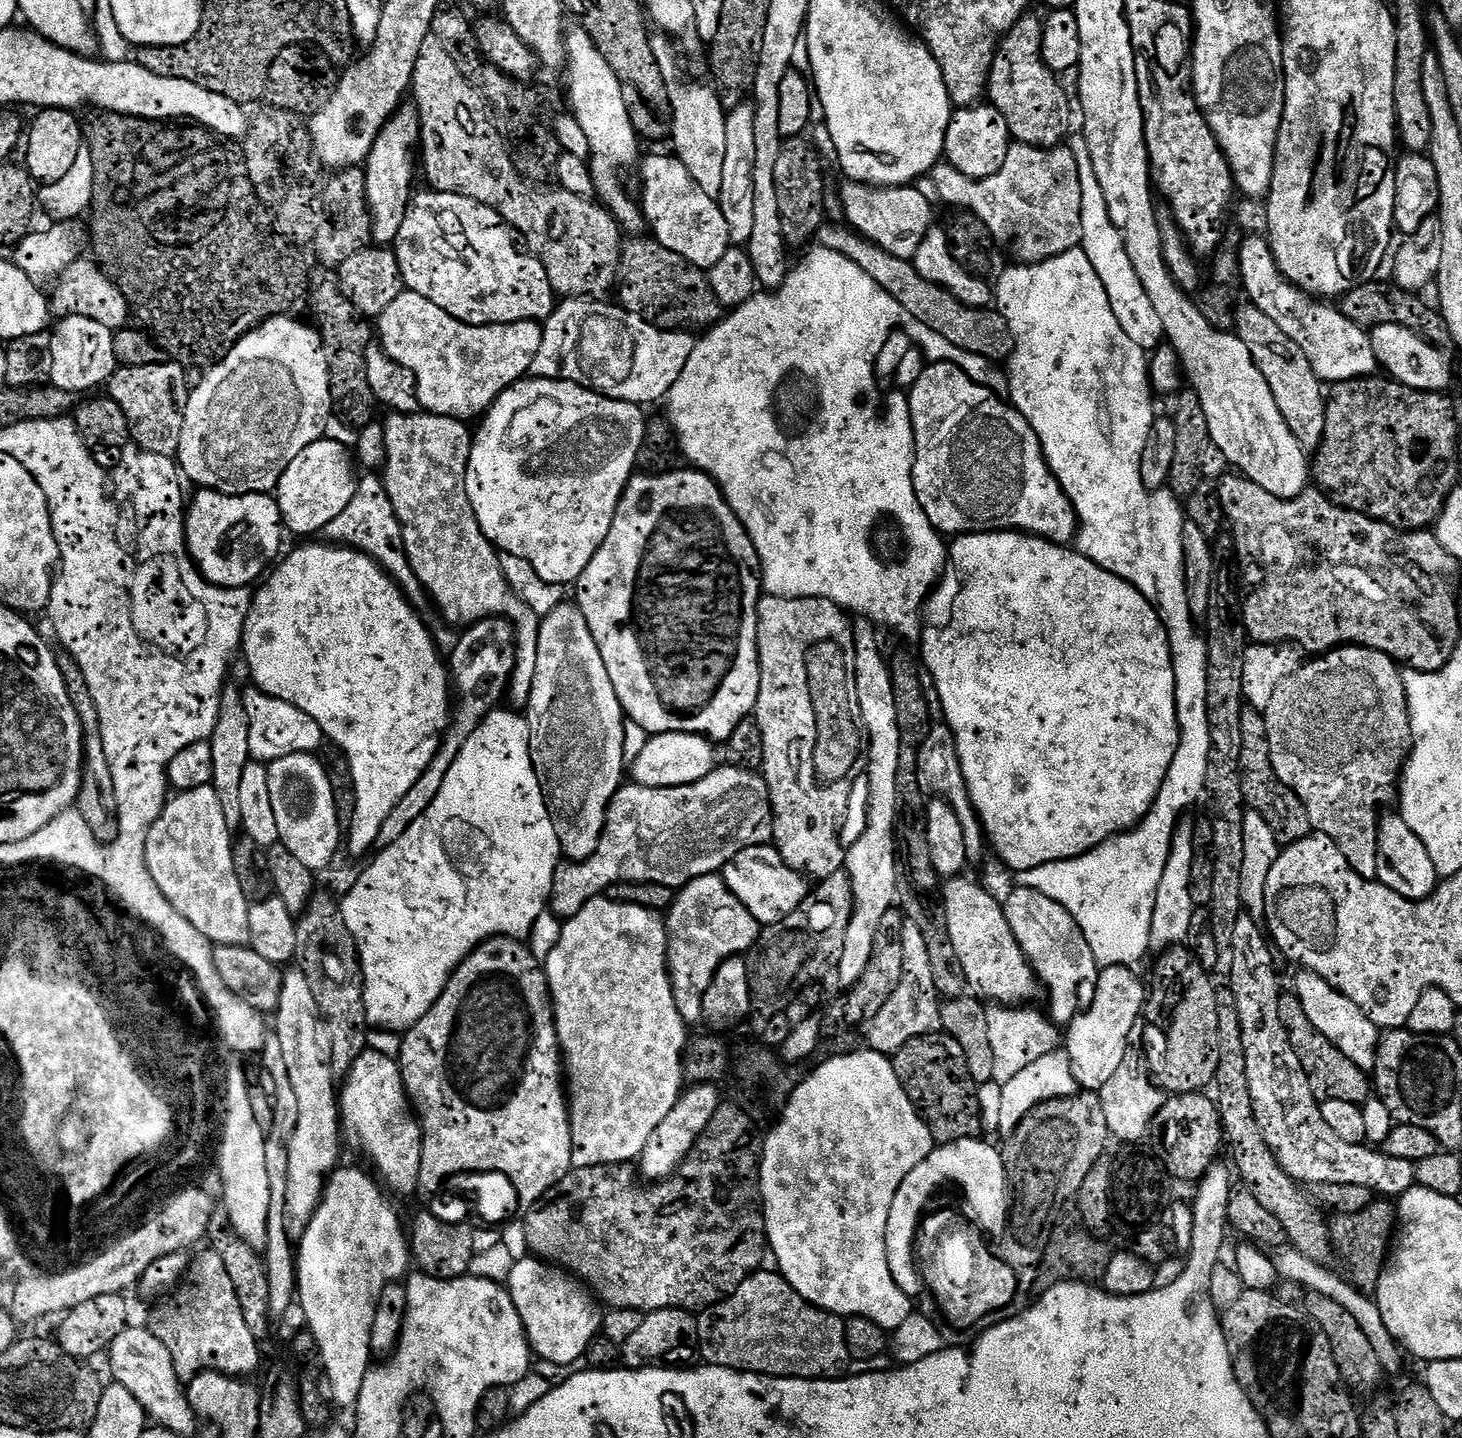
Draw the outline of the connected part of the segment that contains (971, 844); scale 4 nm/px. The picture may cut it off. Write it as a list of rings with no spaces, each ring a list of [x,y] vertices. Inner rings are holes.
[[[933,723],[925,731],[920,746],[916,749],[916,769],[920,790],[925,794],[935,794],[937,797],[948,800],[950,806],[954,806],[954,814],[958,814],[958,822],[962,822],[962,835],[966,838],[968,863],[975,866],[980,860],[980,851],[986,848],[984,826],[980,822],[980,815],[976,813],[976,807],[972,805],[970,790],[962,774],[962,766],[956,753],[956,736],[947,723],[939,723]]]

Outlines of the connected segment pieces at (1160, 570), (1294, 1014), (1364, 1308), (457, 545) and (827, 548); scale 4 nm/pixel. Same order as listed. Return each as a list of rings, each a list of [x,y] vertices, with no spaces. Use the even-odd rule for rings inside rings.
[[[1079,247],[1074,250],[1066,250],[1064,254],[1046,258],[1037,264],[1020,262],[1015,266],[1017,268],[1006,269],[997,280],[994,280],[994,304],[1002,314],[1004,321],[1008,324],[1008,335],[1012,338],[1012,355],[1006,361],[1006,367],[1008,367],[1007,399],[1013,408],[1018,409],[1027,418],[1030,426],[1034,430],[1034,434],[1038,434],[1038,442],[1042,446],[1046,462],[1050,466],[1050,470],[1058,478],[1062,490],[1068,495],[1070,502],[1074,506],[1078,521],[1076,539],[1074,541],[1075,551],[1093,560],[1102,570],[1106,570],[1115,576],[1121,576],[1127,584],[1133,584],[1151,602],[1152,608],[1158,614],[1158,618],[1168,635],[1168,645],[1170,646],[1170,654],[1172,655],[1174,682],[1176,683],[1176,717],[1178,718],[1178,726],[1180,727],[1180,741],[1178,742],[1178,750],[1174,754],[1174,762],[1170,762],[1170,770],[1162,782],[1160,792],[1156,795],[1156,800],[1152,803],[1152,809],[1145,814],[1135,828],[1129,828],[1121,832],[1118,836],[1112,836],[1106,842],[1099,844],[1094,850],[1090,850],[1081,856],[1075,856],[1073,860],[1055,860],[1049,864],[1034,866],[1034,870],[1026,870],[1025,872],[1019,873],[1018,884],[1019,887],[1033,888],[1034,890],[1038,890],[1040,894],[1046,894],[1046,898],[1050,898],[1054,902],[1061,904],[1076,919],[1078,926],[1082,930],[1082,934],[1086,934],[1086,942],[1090,942],[1090,950],[1094,954],[1096,963],[1101,969],[1118,966],[1119,964],[1136,966],[1136,963],[1144,955],[1149,955],[1150,952],[1148,943],[1150,942],[1150,918],[1154,914],[1154,898],[1158,894],[1158,882],[1162,882],[1162,870],[1166,870],[1166,858],[1170,858],[1170,846],[1176,833],[1178,818],[1183,817],[1187,813],[1184,811],[1195,800],[1197,803],[1203,797],[1204,783],[1206,782],[1206,766],[1210,762],[1210,718],[1206,714],[1208,642],[1198,627],[1198,620],[1192,617],[1192,604],[1188,601],[1190,590],[1184,581],[1182,532],[1183,524],[1186,521],[1186,512],[1182,507],[1181,501],[1172,493],[1171,488],[1165,486],[1153,490],[1142,482],[1142,470],[1140,469],[1142,466],[1142,450],[1146,450],[1146,438],[1150,435],[1150,426],[1154,426],[1154,422],[1158,419],[1158,412],[1156,412],[1155,406],[1152,405],[1154,391],[1152,385],[1149,383],[1148,377],[1149,357],[1146,355],[1145,349],[1138,347],[1127,336],[1126,330],[1122,330],[1122,326],[1118,326],[1118,318],[1114,318],[1114,310],[1110,306],[1110,298],[1106,298],[1106,286],[1102,286],[1102,278],[1098,278],[1093,264],[1090,263],[1090,258],[1086,258],[1083,248]]]
[[[1294,994],[1281,995],[1278,1002],[1278,1014],[1283,1018],[1290,1042],[1294,1046],[1294,1054],[1298,1054],[1298,1062],[1302,1062],[1304,1072],[1310,1082],[1310,1090],[1318,1101],[1354,1102],[1363,1106],[1373,1099],[1374,1084],[1369,1073],[1363,1072],[1338,1046],[1334,1046],[1318,1030],[1314,1030],[1314,1022],[1306,1018],[1306,1010],[1302,1010],[1300,999]]]
[[[1293,1248],[1283,1249],[1277,1257],[1276,1270],[1277,1275],[1295,1284],[1297,1287],[1306,1289],[1309,1293],[1322,1294],[1326,1298],[1342,1306],[1344,1310],[1356,1319],[1358,1326],[1365,1331],[1366,1338],[1370,1341],[1370,1346],[1374,1349],[1374,1354],[1378,1357],[1378,1362],[1382,1366],[1385,1375],[1392,1377],[1402,1370],[1402,1358],[1404,1359],[1402,1350],[1382,1319],[1381,1311],[1378,1310],[1376,1302],[1363,1292],[1358,1291],[1353,1285],[1342,1276],[1341,1278],[1330,1271],[1329,1267],[1320,1265],[1312,1259],[1306,1258],[1302,1253]],[[1308,1288],[1308,1289],[1307,1289]]]
[[[419,410],[414,413],[392,412],[388,417],[389,420],[383,421],[384,426],[384,459],[382,461],[382,479],[384,489],[390,498],[390,506],[394,506],[394,514],[400,523],[402,530],[402,542],[406,550],[406,558],[410,562],[410,566],[414,570],[414,574],[418,578],[418,582],[422,582],[424,591],[428,593],[434,608],[437,608],[446,619],[452,624],[460,624],[459,626],[467,626],[476,624],[480,620],[485,620],[488,616],[503,616],[505,620],[509,620],[512,629],[516,635],[516,665],[512,670],[511,677],[506,689],[506,700],[509,700],[511,707],[516,710],[527,709],[530,702],[530,694],[534,686],[534,670],[538,670],[538,634],[540,633],[540,622],[542,617],[534,614],[534,610],[530,610],[530,606],[526,606],[526,602],[519,600],[514,593],[508,581],[504,578],[504,571],[500,565],[501,553],[493,544],[488,541],[486,534],[482,534],[482,526],[478,526],[478,518],[474,518],[474,506],[470,506],[470,498],[466,494],[466,466],[470,462],[470,450],[472,449],[473,429],[462,420],[456,420],[452,416],[436,416],[432,412]]]
[[[819,246],[813,248],[813,252],[806,253],[804,261],[797,268],[795,265],[789,271],[779,288],[773,292],[764,290],[751,296],[746,303],[731,309],[720,323],[712,325],[697,339],[696,349],[690,354],[678,382],[674,382],[674,386],[668,391],[666,415],[676,431],[683,459],[691,467],[705,472],[719,486],[730,510],[734,510],[734,514],[750,534],[750,542],[754,542],[754,550],[760,559],[762,588],[767,595],[829,600],[849,613],[857,612],[857,617],[870,620],[881,629],[893,628],[902,639],[916,642],[921,639],[926,627],[928,598],[944,571],[946,540],[936,531],[930,518],[926,518],[926,510],[922,510],[916,498],[912,482],[912,460],[916,457],[916,443],[908,397],[900,390],[880,392],[876,359],[878,350],[882,350],[884,339],[897,329],[906,333],[925,357],[956,358],[961,355],[961,351],[958,346],[954,346],[954,342],[942,338],[942,334],[930,330],[930,326],[918,322],[918,318],[905,312],[895,298],[886,294],[886,290],[882,290],[882,286],[878,286],[878,282],[874,282],[870,274],[854,266],[850,258],[834,250]],[[904,544],[908,549],[896,564],[896,558]]]

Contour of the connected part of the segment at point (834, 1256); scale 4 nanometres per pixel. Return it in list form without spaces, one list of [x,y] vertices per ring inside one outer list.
[[[861,1050],[845,1056],[833,1056],[820,1063],[824,1064],[818,1065],[796,1085],[787,1106],[771,1129],[773,1132],[769,1136],[765,1135],[762,1140],[764,1154],[760,1157],[760,1199],[764,1210],[764,1225],[768,1228],[768,1248],[776,1255],[780,1275],[790,1282],[794,1291],[806,1298],[806,1302],[836,1316],[870,1318],[870,1322],[882,1326],[885,1332],[891,1334],[898,1326],[902,1326],[902,1322],[906,1322],[906,1318],[914,1315],[914,1300],[898,1290],[890,1274],[890,1262],[886,1262],[886,1222],[890,1222],[890,1206],[894,1203],[894,1194],[898,1194],[898,1186],[902,1186],[906,1174],[910,1174],[914,1166],[921,1164],[932,1153],[934,1141],[927,1122],[910,1102],[889,1057],[880,1052]]]

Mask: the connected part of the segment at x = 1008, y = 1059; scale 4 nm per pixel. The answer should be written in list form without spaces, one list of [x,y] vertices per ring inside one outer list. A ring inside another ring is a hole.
[[[993,1003],[988,1008],[986,1022],[990,1033],[990,1046],[994,1049],[994,1081],[1004,1085],[1015,1078],[1026,1066],[1033,1065],[1038,1058],[1062,1048],[1062,1032],[1043,1011],[1035,1012],[1032,1006],[1005,1006]]]

